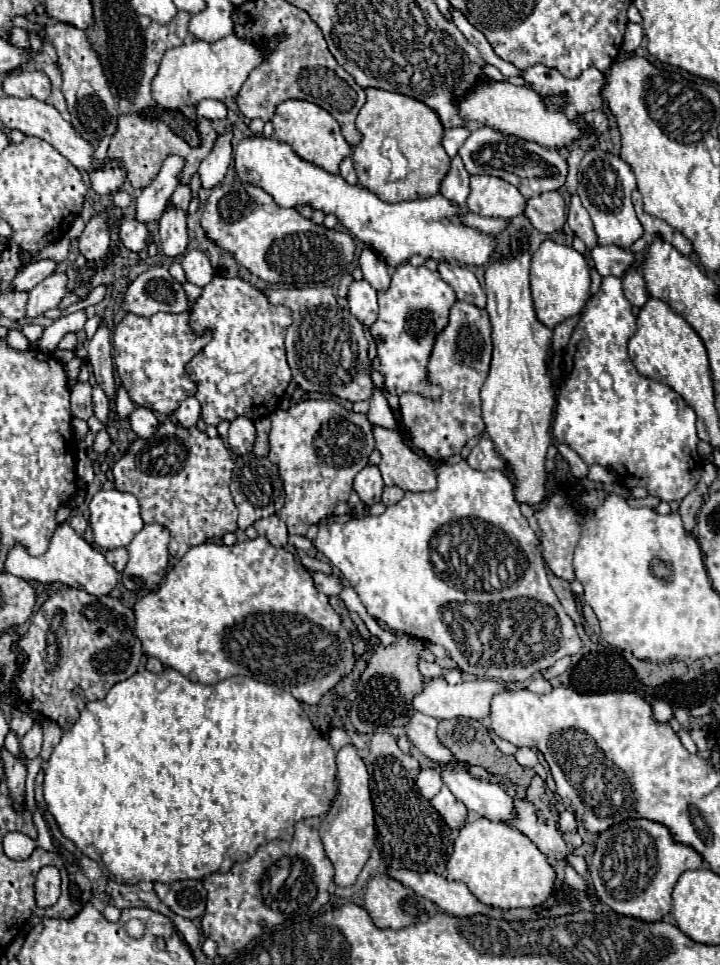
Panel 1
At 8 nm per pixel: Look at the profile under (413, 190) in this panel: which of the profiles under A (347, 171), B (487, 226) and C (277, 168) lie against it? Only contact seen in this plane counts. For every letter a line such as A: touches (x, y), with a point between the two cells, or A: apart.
A: touches (354, 169)
B: apart
C: touches (397, 201)

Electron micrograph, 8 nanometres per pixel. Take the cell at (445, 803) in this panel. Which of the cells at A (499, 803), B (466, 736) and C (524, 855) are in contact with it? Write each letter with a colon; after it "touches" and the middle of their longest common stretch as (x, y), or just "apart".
A: touches (457, 799)
B: apart
C: touches (463, 825)

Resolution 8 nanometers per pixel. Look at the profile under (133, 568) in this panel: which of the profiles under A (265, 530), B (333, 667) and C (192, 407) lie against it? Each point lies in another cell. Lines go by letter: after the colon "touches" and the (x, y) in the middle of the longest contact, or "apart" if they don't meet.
A: apart
B: touches (158, 588)
C: apart

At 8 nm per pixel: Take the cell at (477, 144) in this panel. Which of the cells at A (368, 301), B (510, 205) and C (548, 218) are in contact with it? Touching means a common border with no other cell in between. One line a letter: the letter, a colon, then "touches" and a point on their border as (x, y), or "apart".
A: apart
B: touches (502, 179)
C: touches (541, 192)

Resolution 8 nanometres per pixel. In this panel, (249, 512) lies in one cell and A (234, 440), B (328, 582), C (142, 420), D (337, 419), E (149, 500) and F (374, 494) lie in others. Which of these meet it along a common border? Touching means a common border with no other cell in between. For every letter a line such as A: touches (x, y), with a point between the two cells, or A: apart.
A: touches (243, 453)
B: apart
C: apart
D: touches (280, 481)
E: touches (232, 494)
F: apart

